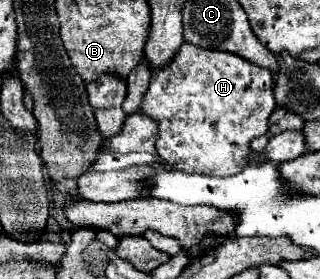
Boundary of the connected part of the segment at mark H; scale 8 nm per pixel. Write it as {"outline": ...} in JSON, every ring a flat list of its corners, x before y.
{"outline":[[183,41,181,49,175,53,169,65,153,69,153,77,143,97,141,111,159,123,155,147,163,161,185,173,209,173,227,177,247,167,251,141,269,131,269,115,275,109,273,85,275,79,269,69,257,67,233,53,201,49,199,45,189,45,187,41]]}

